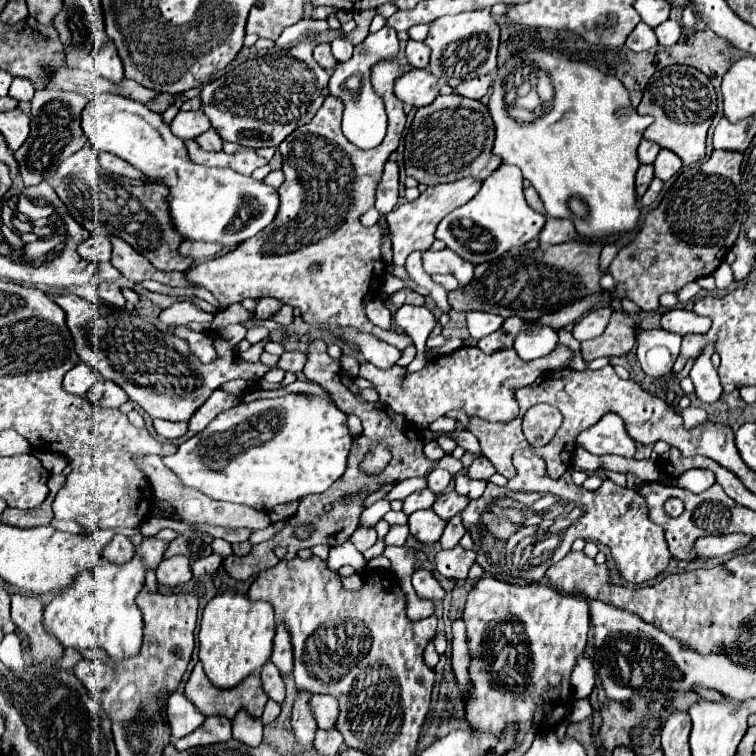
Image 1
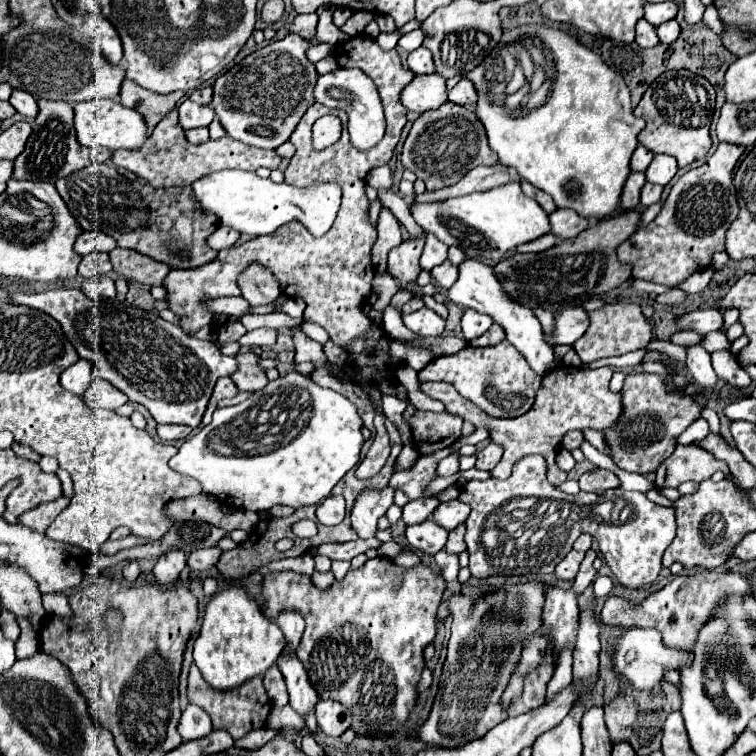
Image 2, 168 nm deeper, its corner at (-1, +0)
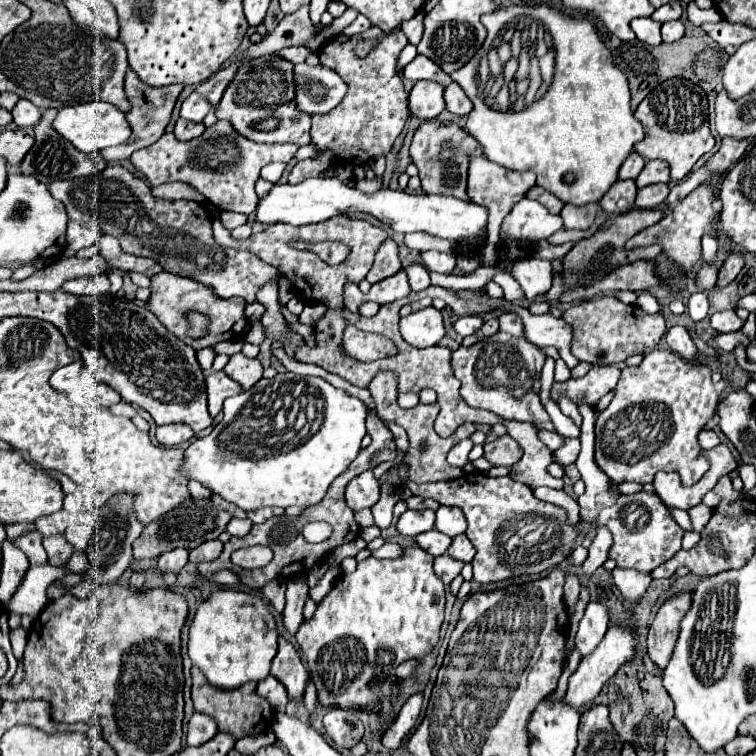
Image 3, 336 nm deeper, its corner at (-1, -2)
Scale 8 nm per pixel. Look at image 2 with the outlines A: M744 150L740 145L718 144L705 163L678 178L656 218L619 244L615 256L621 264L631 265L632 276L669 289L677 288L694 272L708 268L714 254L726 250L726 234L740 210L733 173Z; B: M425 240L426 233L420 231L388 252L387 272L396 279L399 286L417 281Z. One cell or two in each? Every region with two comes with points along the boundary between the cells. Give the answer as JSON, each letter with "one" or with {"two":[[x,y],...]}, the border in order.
{"A":"one","B":"one"}

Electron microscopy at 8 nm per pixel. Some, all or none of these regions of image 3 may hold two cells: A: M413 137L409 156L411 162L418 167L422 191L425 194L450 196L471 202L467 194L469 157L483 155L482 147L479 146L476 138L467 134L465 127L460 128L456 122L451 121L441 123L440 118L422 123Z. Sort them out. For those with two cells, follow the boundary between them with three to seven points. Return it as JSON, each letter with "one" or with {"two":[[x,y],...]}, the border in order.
{"A":"one"}

